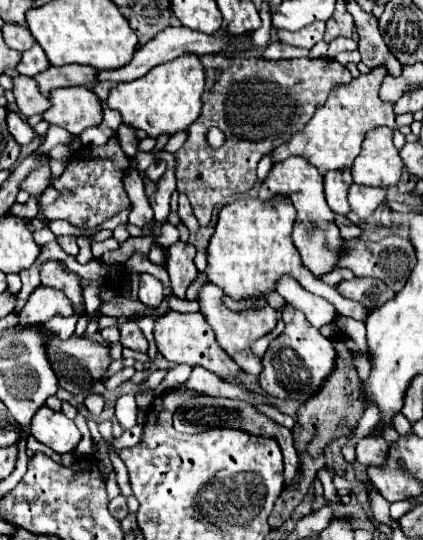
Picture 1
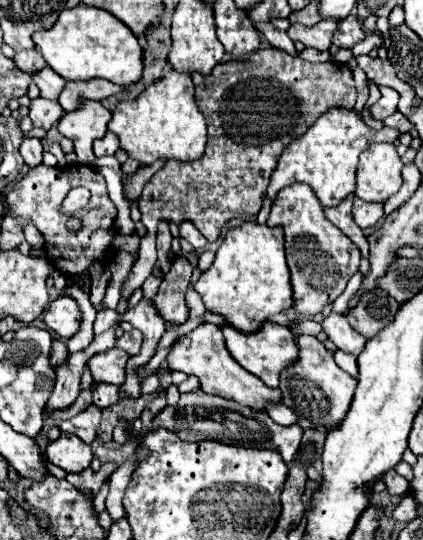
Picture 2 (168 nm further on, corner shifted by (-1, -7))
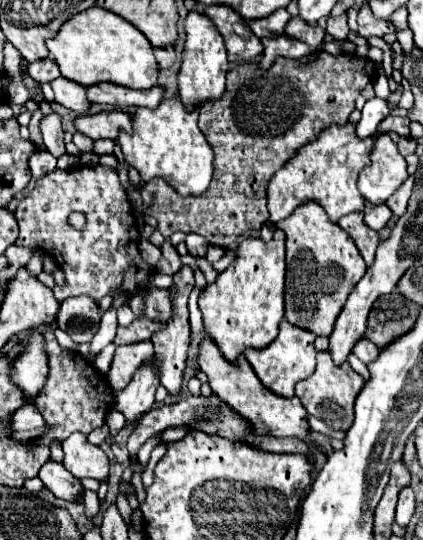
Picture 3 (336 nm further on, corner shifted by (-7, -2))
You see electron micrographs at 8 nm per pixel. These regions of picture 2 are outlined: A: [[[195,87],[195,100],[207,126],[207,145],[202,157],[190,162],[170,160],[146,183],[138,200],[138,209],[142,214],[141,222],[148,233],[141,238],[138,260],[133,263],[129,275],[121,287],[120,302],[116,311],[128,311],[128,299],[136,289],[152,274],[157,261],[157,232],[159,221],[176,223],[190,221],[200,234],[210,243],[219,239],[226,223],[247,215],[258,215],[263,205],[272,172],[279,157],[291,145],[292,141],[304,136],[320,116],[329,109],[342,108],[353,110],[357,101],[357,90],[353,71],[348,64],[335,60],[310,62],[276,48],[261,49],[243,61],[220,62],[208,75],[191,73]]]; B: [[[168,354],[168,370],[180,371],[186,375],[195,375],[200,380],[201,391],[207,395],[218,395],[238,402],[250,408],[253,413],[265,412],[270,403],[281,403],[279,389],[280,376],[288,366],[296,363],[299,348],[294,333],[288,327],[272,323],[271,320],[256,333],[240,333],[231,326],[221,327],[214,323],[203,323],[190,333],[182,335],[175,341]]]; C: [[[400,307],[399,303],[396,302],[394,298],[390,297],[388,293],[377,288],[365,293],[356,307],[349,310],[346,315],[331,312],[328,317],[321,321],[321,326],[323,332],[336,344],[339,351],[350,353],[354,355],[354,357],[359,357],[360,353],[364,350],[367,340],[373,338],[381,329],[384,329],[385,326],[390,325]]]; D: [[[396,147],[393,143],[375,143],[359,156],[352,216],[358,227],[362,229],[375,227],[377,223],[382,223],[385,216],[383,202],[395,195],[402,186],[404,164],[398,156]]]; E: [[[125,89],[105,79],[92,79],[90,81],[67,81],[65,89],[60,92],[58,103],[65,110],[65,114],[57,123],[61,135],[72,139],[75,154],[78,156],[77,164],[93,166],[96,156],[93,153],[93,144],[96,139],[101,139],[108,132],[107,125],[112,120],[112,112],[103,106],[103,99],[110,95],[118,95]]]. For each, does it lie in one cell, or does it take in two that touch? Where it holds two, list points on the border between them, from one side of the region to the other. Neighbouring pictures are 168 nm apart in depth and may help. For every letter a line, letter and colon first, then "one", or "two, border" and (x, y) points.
A: one
B: two, border (222, 327), (221, 333), (230, 354), (268, 386), (278, 388)
C: two, border (346, 315), (347, 322), (366, 340)
D: two, border (354, 196), (368, 200), (382, 204)
E: two, border (100, 102), (85, 100), (76, 110), (65, 112)

